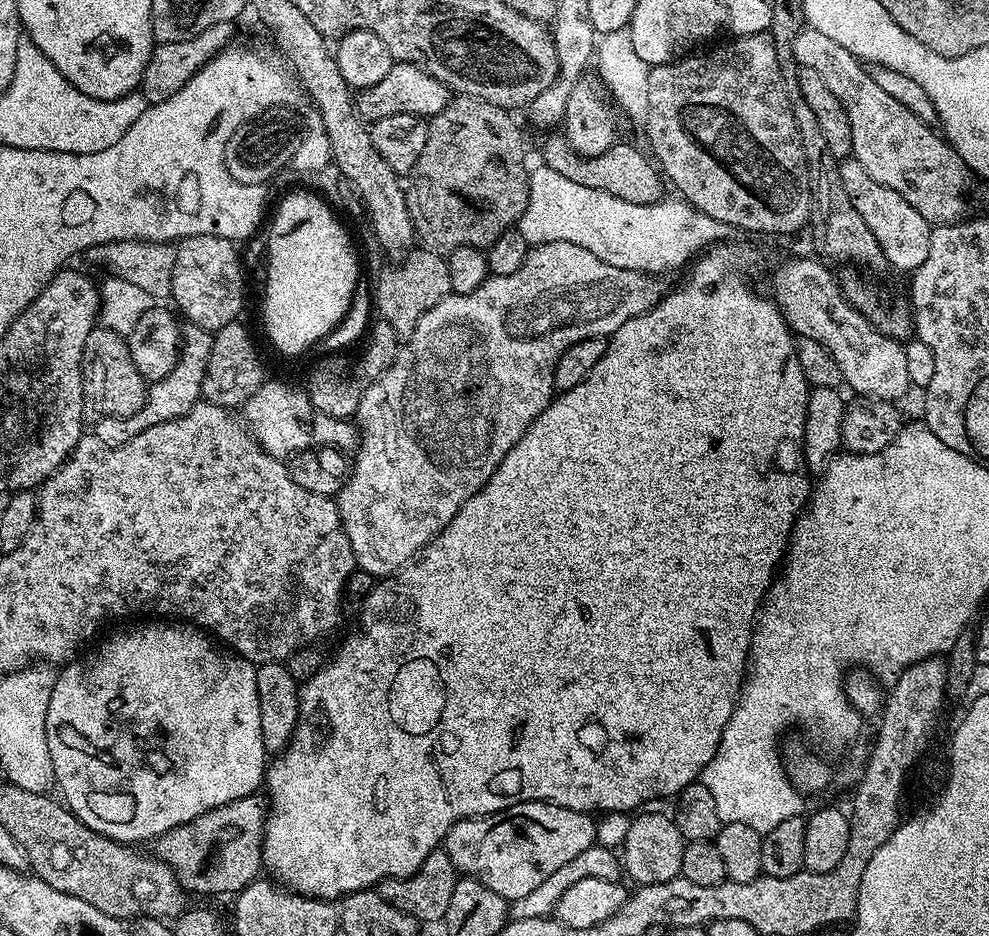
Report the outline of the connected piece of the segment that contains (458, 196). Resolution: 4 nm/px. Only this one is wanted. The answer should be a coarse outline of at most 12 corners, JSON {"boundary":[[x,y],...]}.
{"boundary":[[460,94],[406,180],[427,251],[487,250],[526,210],[509,109]]}

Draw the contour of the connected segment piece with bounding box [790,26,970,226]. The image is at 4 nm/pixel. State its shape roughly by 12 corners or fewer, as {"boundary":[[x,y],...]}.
{"boundary":[[801,28],[850,120],[852,156],[933,226],[965,219],[970,173],[935,127],[838,42]]}

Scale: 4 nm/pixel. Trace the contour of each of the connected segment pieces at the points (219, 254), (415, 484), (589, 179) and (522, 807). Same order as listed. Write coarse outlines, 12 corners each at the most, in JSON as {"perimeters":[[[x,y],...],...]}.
{"perimeters":[[[191,236],[175,247],[170,300],[209,330],[244,308],[237,245]],[[574,242],[442,298],[368,387],[334,499],[408,567],[554,398],[660,303]],[[563,135],[545,167],[635,205],[663,199],[655,163],[623,140],[584,157]],[[531,800],[458,821],[457,873],[511,902],[590,850],[589,813]]]}

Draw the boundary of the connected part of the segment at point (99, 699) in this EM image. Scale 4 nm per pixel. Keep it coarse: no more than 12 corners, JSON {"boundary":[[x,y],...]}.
{"boundary":[[184,622],[63,665],[63,803],[129,846],[266,780],[257,665]]}

